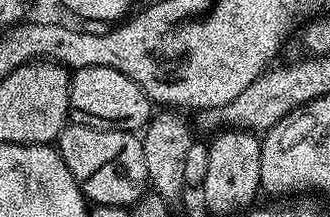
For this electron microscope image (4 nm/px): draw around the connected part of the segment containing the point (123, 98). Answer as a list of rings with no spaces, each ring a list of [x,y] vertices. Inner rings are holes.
[[[87,66],[76,69],[69,77],[69,118],[74,124],[137,134],[149,123],[154,112],[149,95],[131,82],[127,74],[119,74],[119,70]]]

